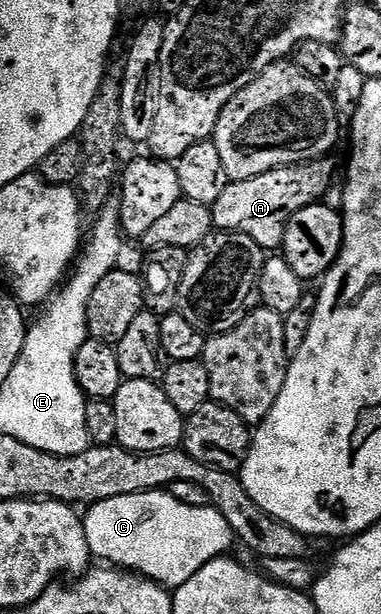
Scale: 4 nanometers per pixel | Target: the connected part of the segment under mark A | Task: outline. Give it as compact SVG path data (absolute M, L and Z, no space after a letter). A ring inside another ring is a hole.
M323 157L299 167L279 167L245 179L228 182L224 193L211 205L212 224L218 230L238 233L256 239L265 251L278 250L282 246L284 226L289 217L323 197L335 173L333 159Z

